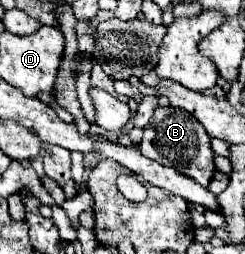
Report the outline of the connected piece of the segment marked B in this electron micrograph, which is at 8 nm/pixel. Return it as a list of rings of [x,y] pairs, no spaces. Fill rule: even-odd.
[[[158,107],[154,111],[150,123],[144,127],[140,151],[148,159],[174,167],[176,171],[182,171],[182,175],[190,175],[190,179],[202,183],[202,187],[208,187],[214,175],[214,151],[210,147],[210,135],[206,135],[206,129],[202,123],[198,123],[198,119],[194,119],[194,115],[188,111],[178,111],[176,107]]]

